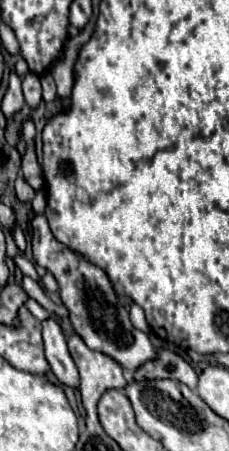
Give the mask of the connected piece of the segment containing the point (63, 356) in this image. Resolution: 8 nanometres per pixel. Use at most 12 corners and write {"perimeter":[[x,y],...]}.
{"perimeter":[[54,319],[44,325],[46,359],[60,385],[78,389],[80,375]]}

